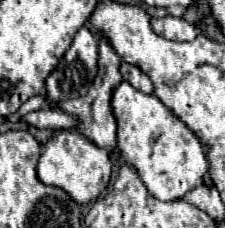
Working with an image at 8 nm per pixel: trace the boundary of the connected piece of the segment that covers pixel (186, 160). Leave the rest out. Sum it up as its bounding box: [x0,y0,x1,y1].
[111,82,209,200]

